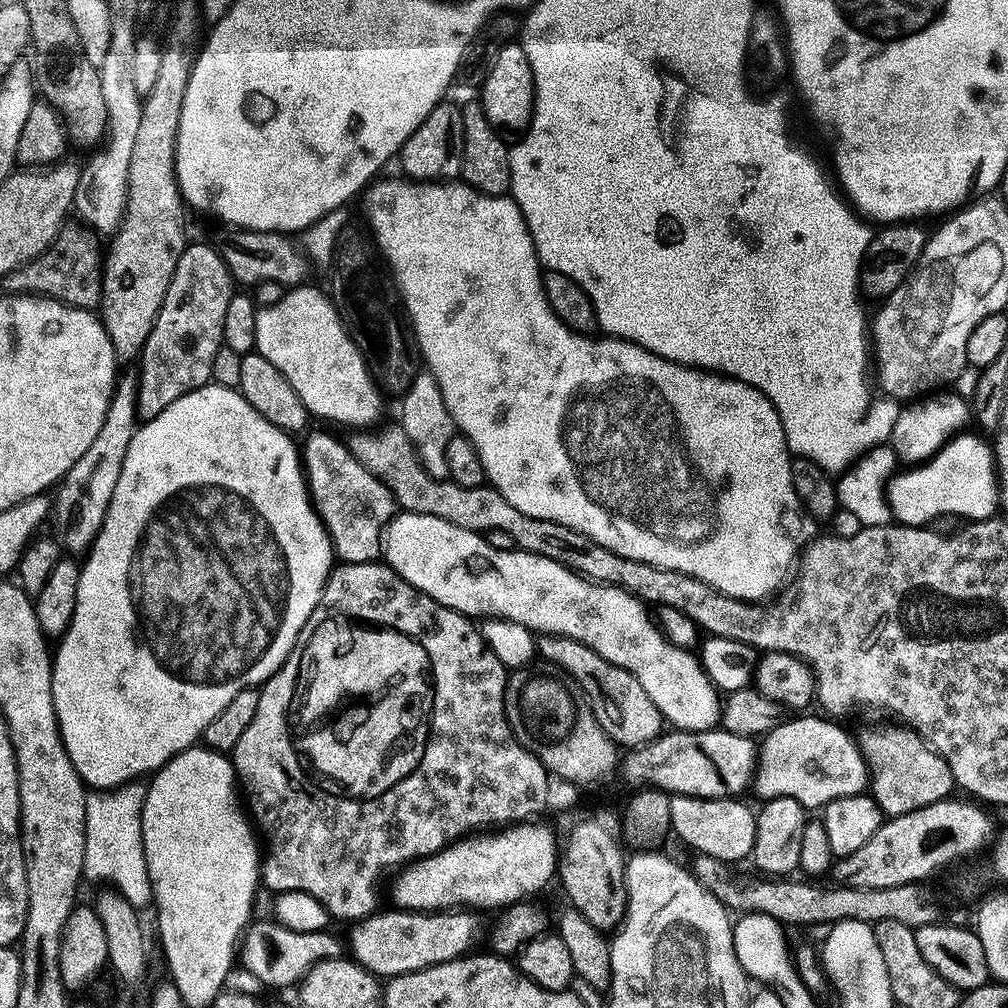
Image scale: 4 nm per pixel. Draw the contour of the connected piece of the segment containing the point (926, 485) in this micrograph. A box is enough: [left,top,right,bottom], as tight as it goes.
[888,434,1001,528]

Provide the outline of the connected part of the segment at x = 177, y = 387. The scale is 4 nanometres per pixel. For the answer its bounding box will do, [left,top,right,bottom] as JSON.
[137,243,234,422]

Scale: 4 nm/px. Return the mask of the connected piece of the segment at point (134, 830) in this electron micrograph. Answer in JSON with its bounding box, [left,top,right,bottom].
[85,782,155,910]

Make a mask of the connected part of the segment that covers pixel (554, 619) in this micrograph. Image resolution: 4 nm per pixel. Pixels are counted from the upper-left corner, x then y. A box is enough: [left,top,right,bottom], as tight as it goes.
[383,512,721,732]

